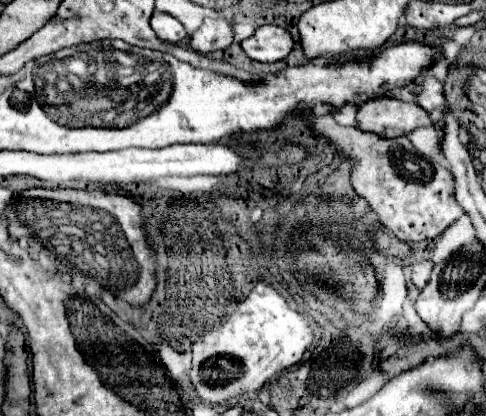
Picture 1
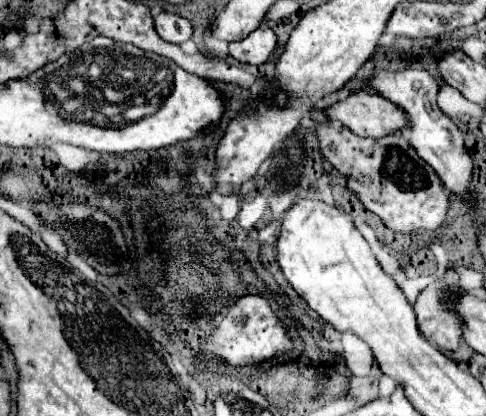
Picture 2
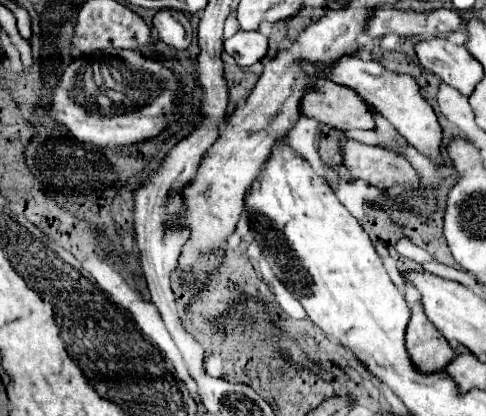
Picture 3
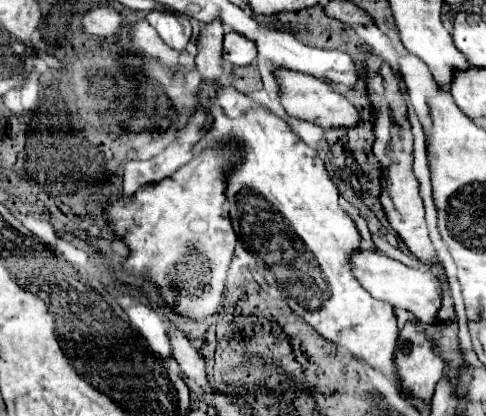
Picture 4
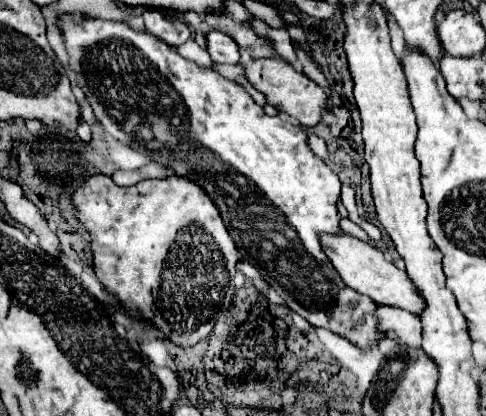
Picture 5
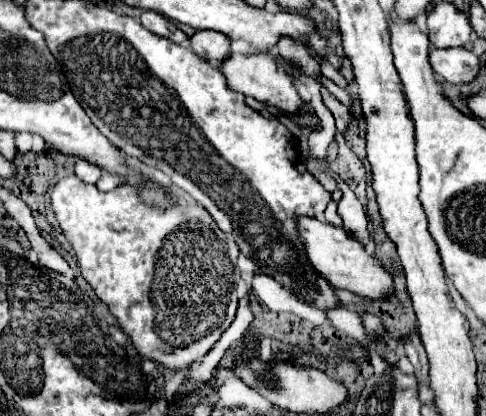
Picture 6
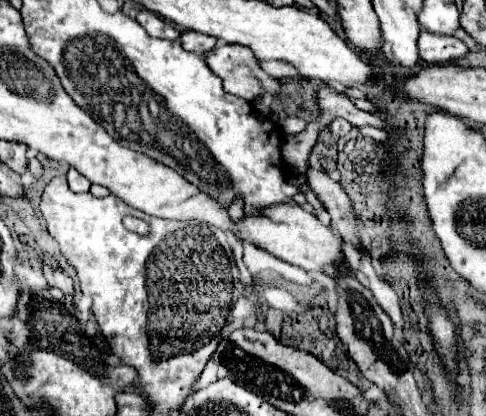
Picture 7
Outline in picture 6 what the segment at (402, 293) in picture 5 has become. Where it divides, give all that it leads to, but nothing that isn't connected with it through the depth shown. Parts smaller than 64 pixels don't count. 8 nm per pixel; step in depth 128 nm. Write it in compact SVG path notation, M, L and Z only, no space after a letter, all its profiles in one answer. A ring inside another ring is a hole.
M300 216L296 228L298 228L298 236L304 244L304 254L306 254L308 264L326 282L330 282L336 288L344 288L348 292L354 292L358 296L368 296L368 298L388 298L394 294L390 274L380 266L380 262L376 258L372 258L342 228L322 222L318 218L308 218L308 216Z

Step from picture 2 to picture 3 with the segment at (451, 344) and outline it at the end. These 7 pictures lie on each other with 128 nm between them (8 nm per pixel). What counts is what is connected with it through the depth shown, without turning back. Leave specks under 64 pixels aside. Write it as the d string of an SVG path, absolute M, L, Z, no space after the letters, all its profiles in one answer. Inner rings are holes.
M420 302L412 306L412 316L406 328L406 348L414 368L424 374L440 372L440 368L444 368L454 356L448 340L442 338L424 316Z

